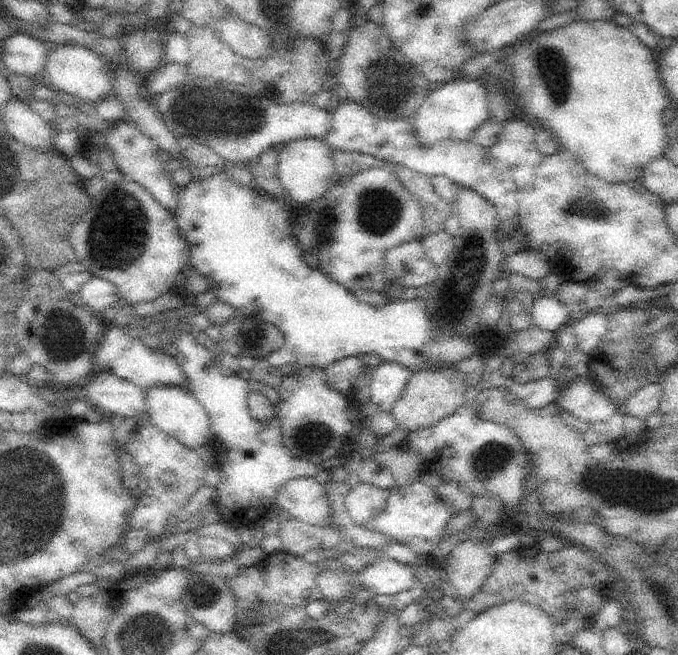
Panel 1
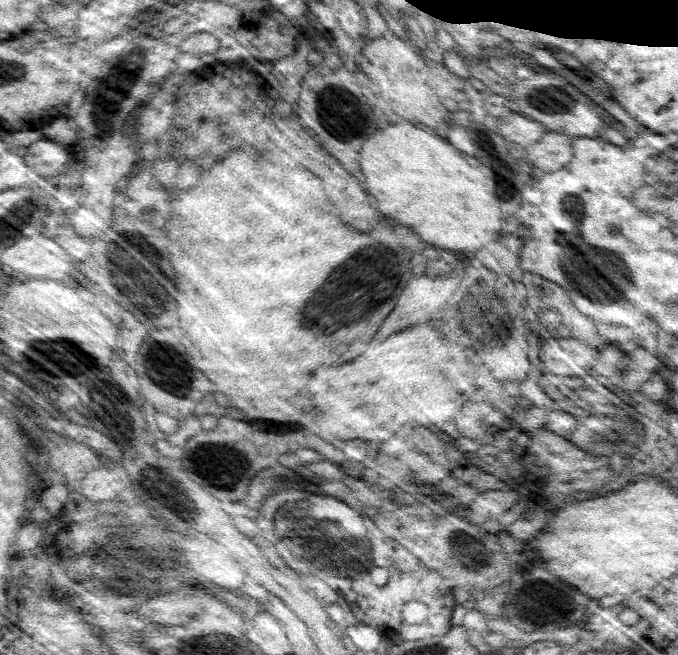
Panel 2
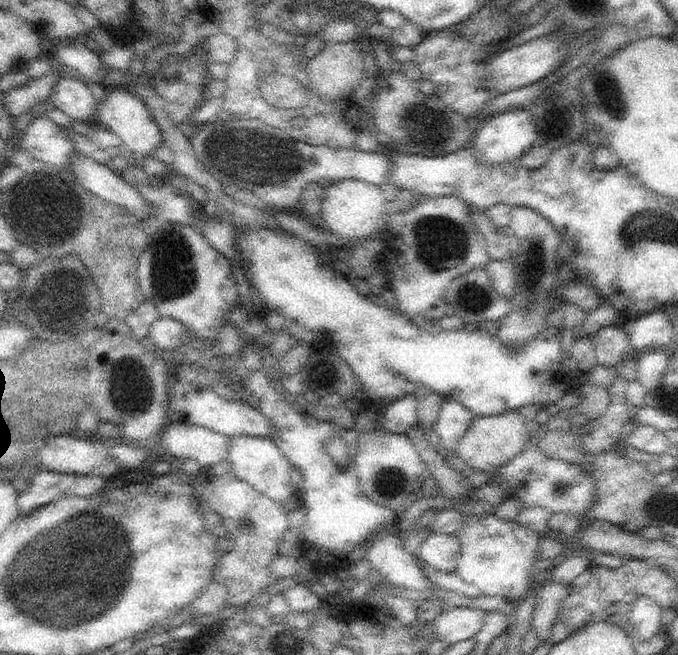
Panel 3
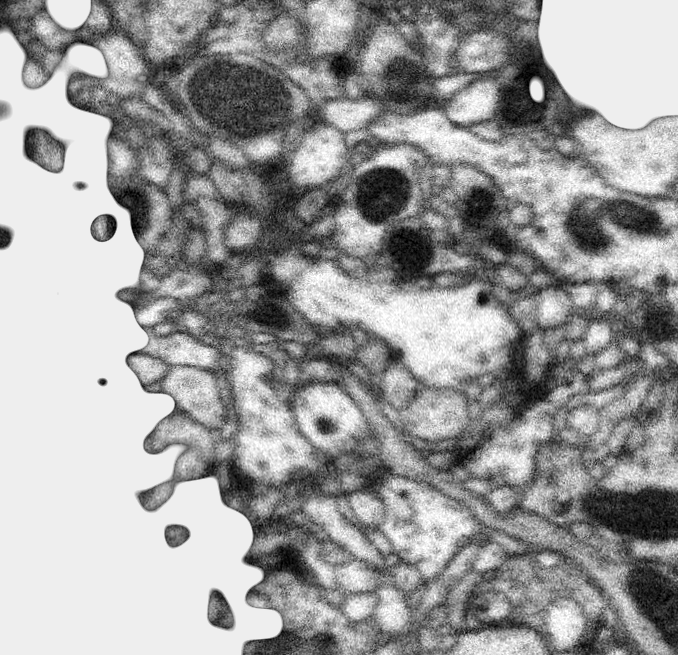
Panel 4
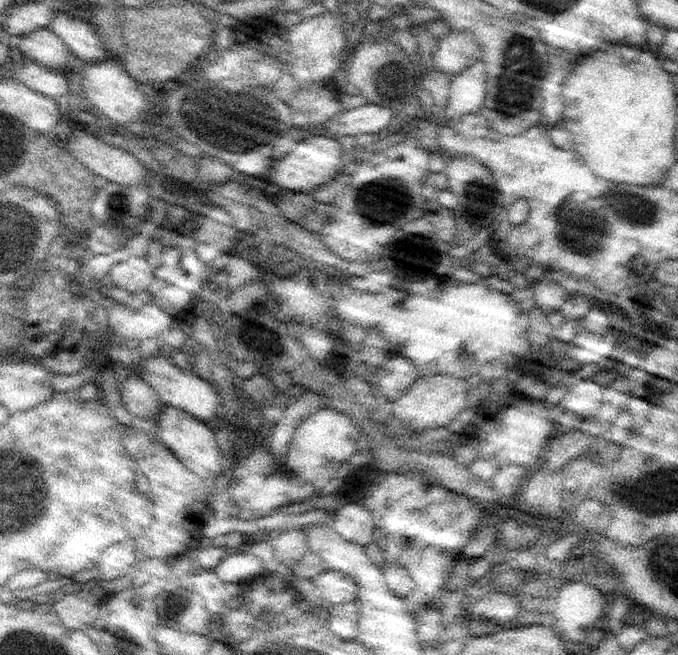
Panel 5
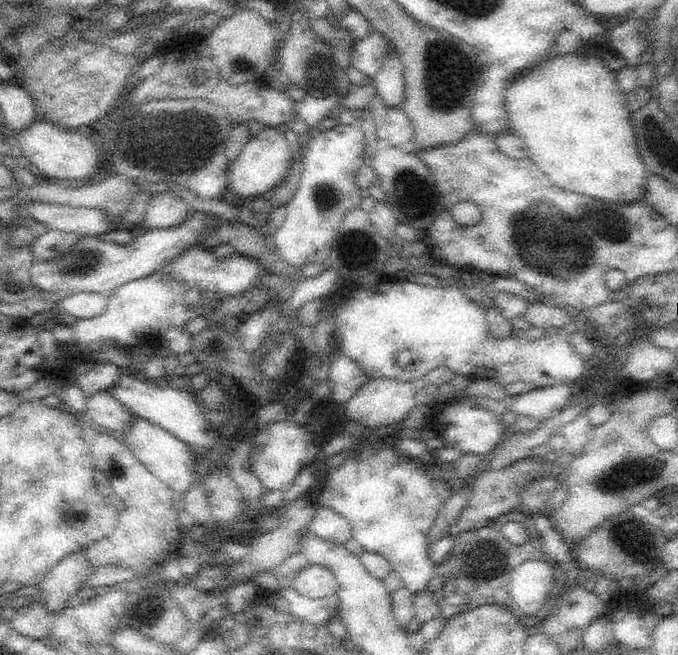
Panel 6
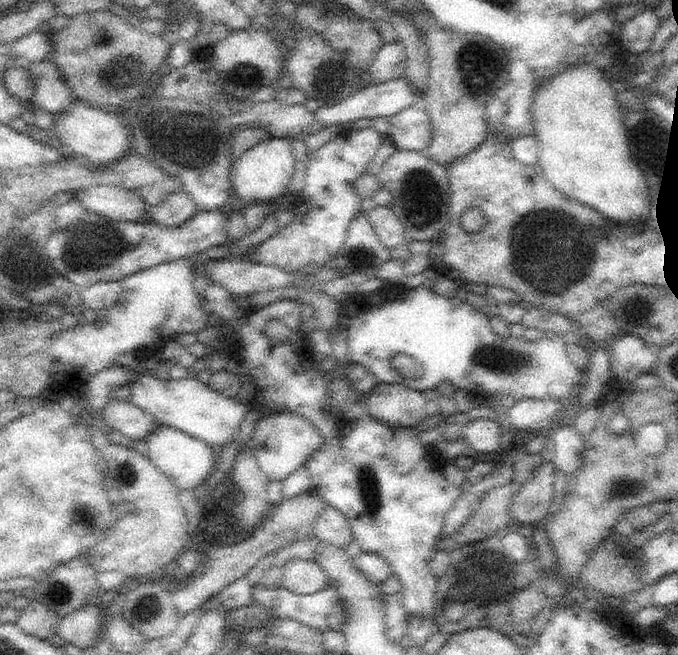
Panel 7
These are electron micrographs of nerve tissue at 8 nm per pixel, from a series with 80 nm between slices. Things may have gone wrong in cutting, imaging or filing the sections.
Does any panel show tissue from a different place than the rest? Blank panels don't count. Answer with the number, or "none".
2

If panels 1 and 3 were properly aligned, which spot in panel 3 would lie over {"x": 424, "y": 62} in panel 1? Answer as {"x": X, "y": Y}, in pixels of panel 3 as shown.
{"x": 466, "y": 104}

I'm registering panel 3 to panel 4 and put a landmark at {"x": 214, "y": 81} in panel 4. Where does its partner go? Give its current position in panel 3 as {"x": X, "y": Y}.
{"x": 226, "y": 145}

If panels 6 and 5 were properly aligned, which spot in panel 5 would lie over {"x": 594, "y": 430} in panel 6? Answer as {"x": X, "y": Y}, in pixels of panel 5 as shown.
{"x": 632, "y": 433}

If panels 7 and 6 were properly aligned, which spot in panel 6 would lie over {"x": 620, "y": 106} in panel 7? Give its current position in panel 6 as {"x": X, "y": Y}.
{"x": 622, "y": 104}

